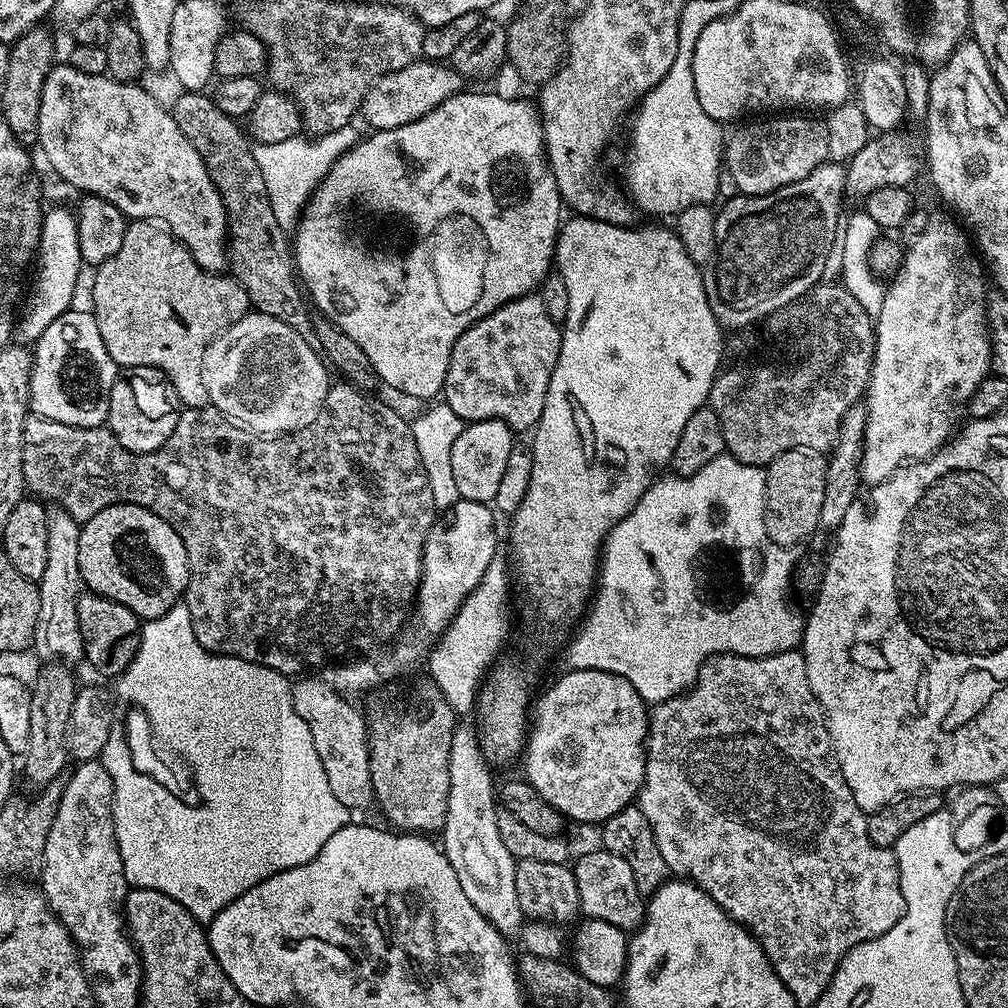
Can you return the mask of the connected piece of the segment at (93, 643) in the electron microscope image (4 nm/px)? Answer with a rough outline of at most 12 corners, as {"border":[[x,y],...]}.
{"border":[[88,590],[78,598],[83,659],[119,677],[140,617]]}

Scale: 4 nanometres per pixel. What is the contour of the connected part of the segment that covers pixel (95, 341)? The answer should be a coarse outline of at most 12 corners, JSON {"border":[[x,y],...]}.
{"border":[[91,311],[34,341],[37,416],[98,428],[118,366]]}

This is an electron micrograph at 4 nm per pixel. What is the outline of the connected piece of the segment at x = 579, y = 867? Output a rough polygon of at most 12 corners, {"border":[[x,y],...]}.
{"border":[[613,852],[574,864],[581,913],[618,928],[644,923],[630,862]]}

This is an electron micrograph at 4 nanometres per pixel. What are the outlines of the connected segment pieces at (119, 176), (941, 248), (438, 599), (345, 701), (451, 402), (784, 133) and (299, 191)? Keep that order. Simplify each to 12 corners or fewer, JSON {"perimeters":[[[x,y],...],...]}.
{"perimeters":[[[60,62],[36,136],[81,193],[153,220],[203,272],[228,211],[136,82]],[[931,213],[874,318],[859,479],[953,439],[990,375],[986,268]],[[457,499],[432,523],[410,624],[425,650],[493,567],[497,517]],[[327,679],[292,684],[342,806],[373,799],[365,713]],[[540,294],[458,337],[443,403],[535,429],[560,353]],[[812,114],[741,123],[723,167],[741,196],[770,194],[828,160]],[[354,128],[257,143],[278,226],[292,230]]]}

